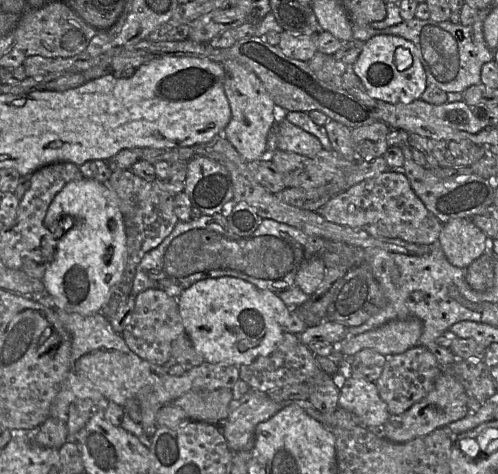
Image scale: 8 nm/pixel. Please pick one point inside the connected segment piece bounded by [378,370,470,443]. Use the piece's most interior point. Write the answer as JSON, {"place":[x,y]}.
{"place":[447,402]}

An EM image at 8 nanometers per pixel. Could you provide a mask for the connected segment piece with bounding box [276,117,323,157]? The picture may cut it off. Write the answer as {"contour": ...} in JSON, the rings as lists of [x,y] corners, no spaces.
{"contour":[[[279,117],[276,123],[279,127],[278,149],[308,157],[313,157],[323,150],[317,137],[292,124],[284,117]]]}

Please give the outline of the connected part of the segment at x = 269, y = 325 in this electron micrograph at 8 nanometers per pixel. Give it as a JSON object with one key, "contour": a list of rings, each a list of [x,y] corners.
{"contour":[[[230,276],[207,278],[185,289],[177,298],[185,332],[204,361],[222,365],[249,365],[258,357],[271,354],[281,343],[288,325],[290,308],[278,294]]]}

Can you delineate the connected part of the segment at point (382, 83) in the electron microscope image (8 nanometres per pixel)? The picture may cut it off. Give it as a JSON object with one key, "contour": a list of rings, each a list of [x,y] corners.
{"contour":[[[380,34],[370,38],[365,42],[353,69],[368,94],[377,101],[409,104],[421,99],[427,88],[426,72],[418,57],[418,50],[411,41],[400,36]]]}

